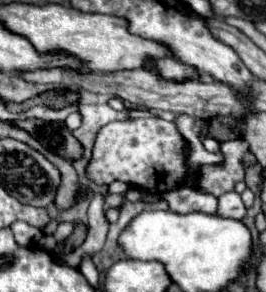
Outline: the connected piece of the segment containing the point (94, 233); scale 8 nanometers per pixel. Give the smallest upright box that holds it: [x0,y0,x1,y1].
[59,195,109,267]

